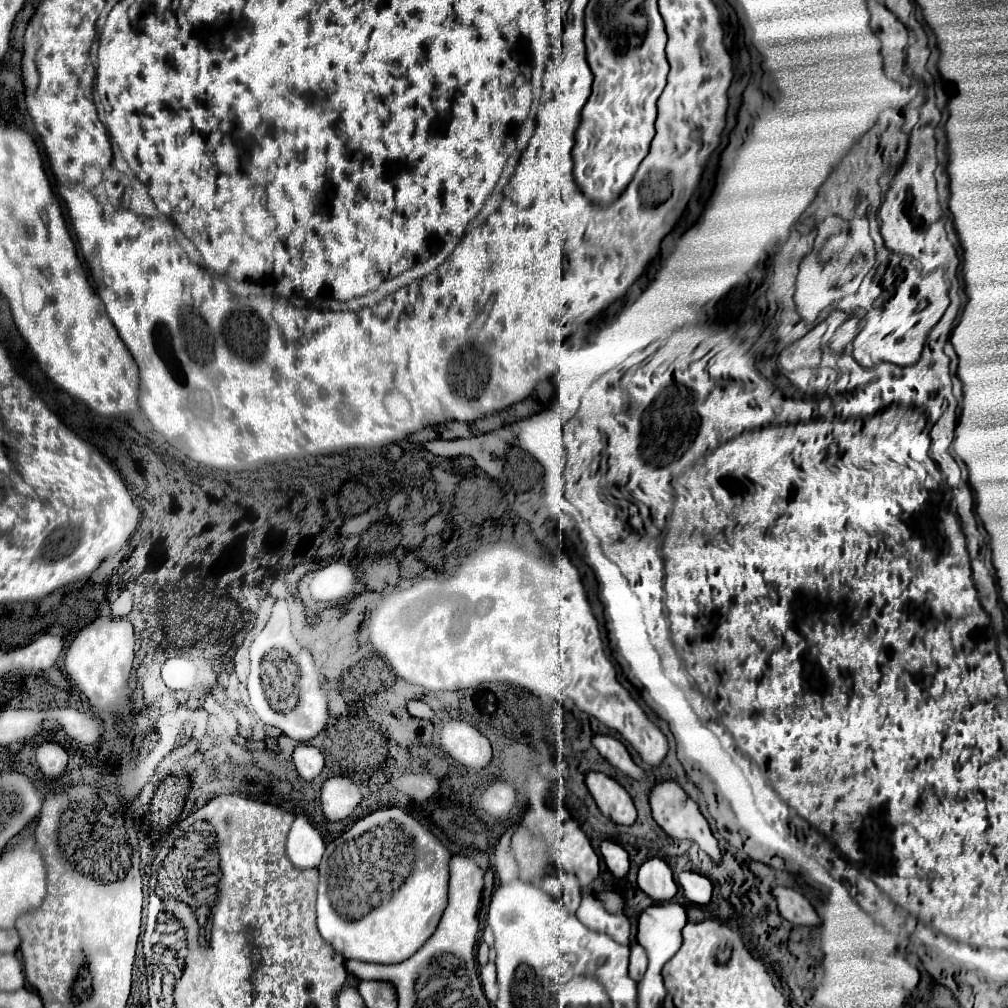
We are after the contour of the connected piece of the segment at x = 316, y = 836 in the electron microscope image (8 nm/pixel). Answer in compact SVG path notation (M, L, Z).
M298 815L292 823L286 843L286 855L298 869L318 867L324 855L324 839L306 815Z

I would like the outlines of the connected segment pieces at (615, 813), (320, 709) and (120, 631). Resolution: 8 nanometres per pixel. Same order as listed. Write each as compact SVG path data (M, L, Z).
M588 771L584 775L584 783L606 817L622 825L632 825L636 821L636 807L618 781L614 781L606 773Z
M282 599L276 601L270 621L254 639L248 693L256 715L266 725L282 729L284 735L296 741L310 741L326 727L330 719L328 697L320 685L320 673L312 655L308 651L300 651L296 639L290 635L290 613L286 601Z
M98 615L92 623L82 627L72 643L66 649L64 667L74 687L80 689L88 701L90 707L98 713L112 711L112 713L124 713L130 709L130 673L132 673L132 661L134 661L134 629L130 621L124 621L124 617L102 617Z

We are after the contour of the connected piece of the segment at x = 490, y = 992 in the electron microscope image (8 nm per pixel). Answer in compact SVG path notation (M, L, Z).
M488 963L480 969L480 979L482 979L482 987L484 987L484 993L488 997L490 1003L496 1001L496 995L498 995L498 985L496 985L496 967L494 963Z

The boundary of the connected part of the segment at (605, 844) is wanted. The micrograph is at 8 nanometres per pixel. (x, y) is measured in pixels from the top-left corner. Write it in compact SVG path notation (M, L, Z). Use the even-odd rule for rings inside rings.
M610 839L602 841L600 853L602 853L602 857L604 857L608 869L610 869L616 877L624 877L624 875L628 873L628 867L630 867L630 863L628 863L628 853L626 853L618 843L614 843L614 841L610 841Z

